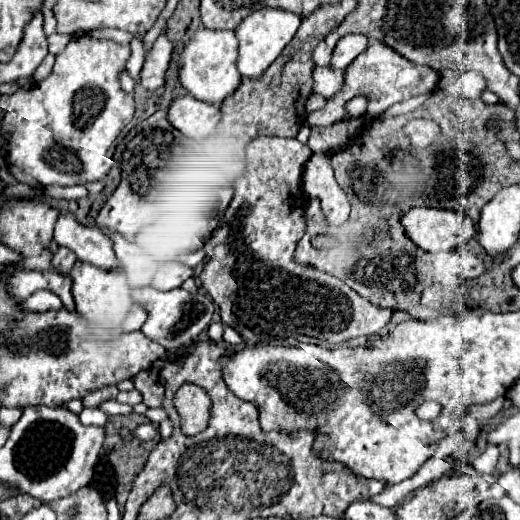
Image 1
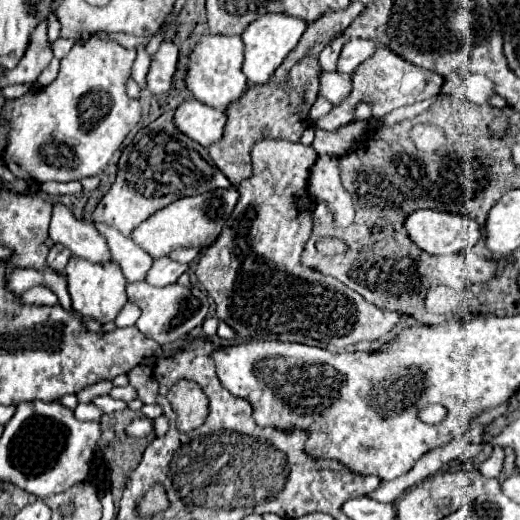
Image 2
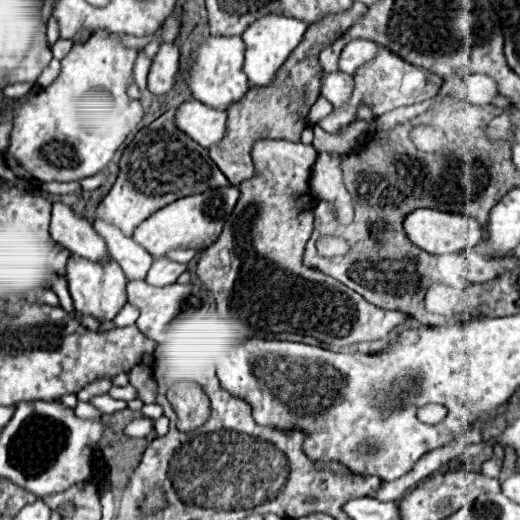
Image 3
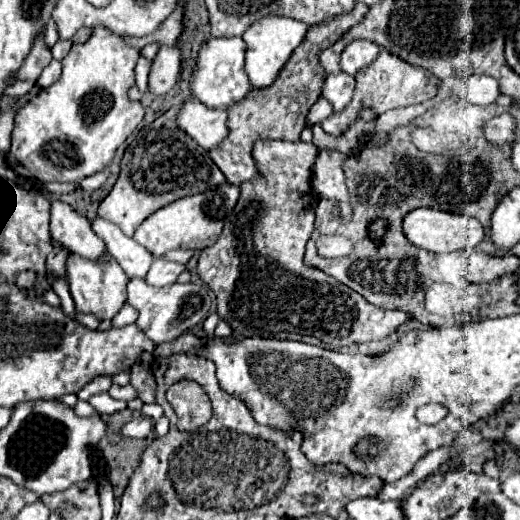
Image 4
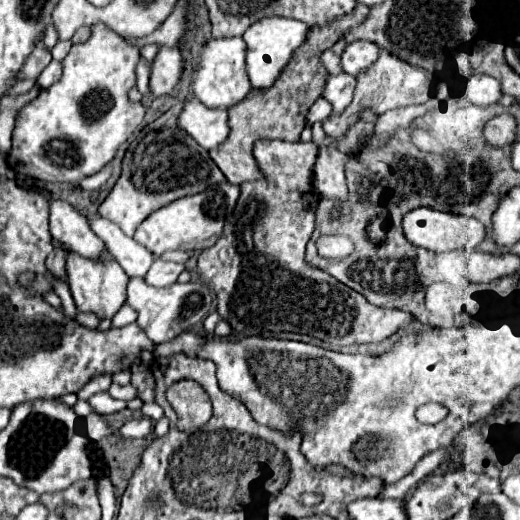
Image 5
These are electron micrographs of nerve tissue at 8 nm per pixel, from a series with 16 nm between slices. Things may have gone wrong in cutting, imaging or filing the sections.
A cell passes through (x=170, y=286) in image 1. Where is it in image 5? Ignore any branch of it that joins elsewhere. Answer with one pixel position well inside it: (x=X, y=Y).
(x=162, y=274)

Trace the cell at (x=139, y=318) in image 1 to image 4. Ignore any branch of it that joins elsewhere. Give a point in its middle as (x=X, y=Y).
(x=127, y=316)

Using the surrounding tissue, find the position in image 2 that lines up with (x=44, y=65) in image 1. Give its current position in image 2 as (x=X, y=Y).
(x=49, y=69)

